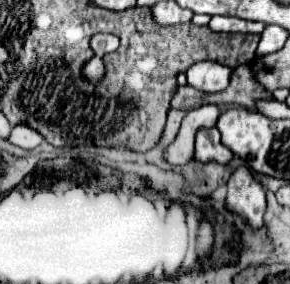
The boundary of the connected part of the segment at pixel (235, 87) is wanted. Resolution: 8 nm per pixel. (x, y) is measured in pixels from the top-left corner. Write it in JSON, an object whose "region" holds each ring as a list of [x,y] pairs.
{"region":[[[239,66],[233,72],[233,80],[225,92],[225,98],[227,98],[227,102],[231,100],[231,104],[235,104],[235,106],[247,106],[249,110],[255,110],[255,100],[273,98],[273,96],[269,92],[265,92],[263,86],[253,80],[249,66]]]}

